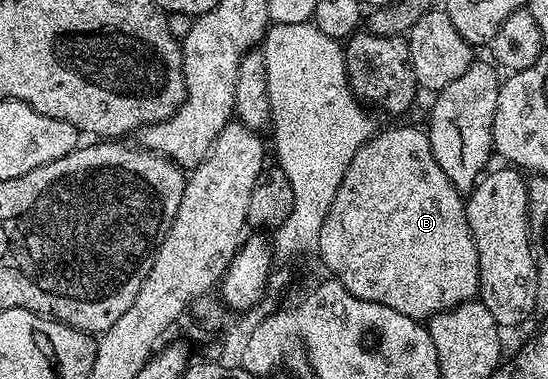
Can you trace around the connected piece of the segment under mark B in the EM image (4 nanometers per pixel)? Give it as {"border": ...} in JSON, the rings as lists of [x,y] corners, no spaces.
{"border":[[[390,128],[387,132],[375,131],[374,137],[352,158],[348,170],[344,174],[344,182],[336,190],[336,198],[332,198],[332,210],[328,210],[328,218],[324,218],[324,226],[320,230],[320,238],[316,249],[317,255],[322,255],[322,260],[326,263],[326,268],[333,279],[338,280],[356,298],[367,300],[373,304],[383,304],[389,308],[400,310],[413,320],[425,321],[437,312],[443,312],[449,308],[455,308],[457,304],[465,304],[467,300],[472,300],[478,294],[478,251],[474,245],[474,239],[470,233],[470,227],[466,221],[466,205],[463,193],[458,187],[440,170],[436,158],[430,149],[430,138],[425,131],[418,128]]]}

